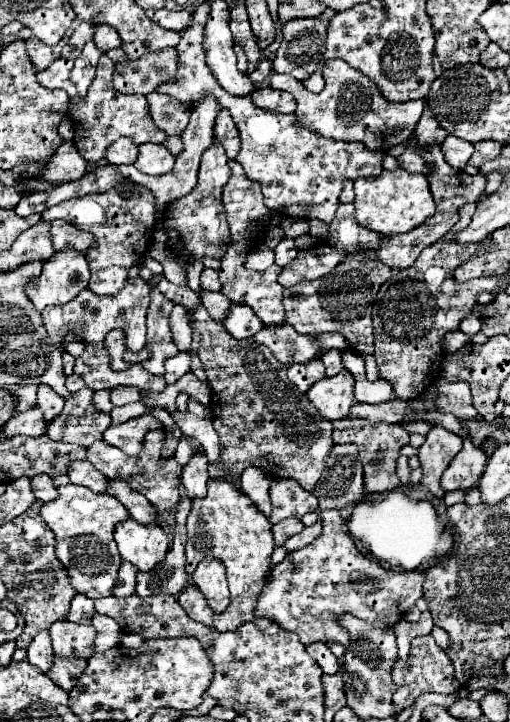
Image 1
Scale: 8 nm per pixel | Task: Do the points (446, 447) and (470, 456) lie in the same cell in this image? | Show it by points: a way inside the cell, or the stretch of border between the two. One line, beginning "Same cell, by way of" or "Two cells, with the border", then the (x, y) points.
Two cells, with the border (445, 492), (440, 483), (442, 475), (447, 470), (452, 459), (457, 456), (463, 447)

